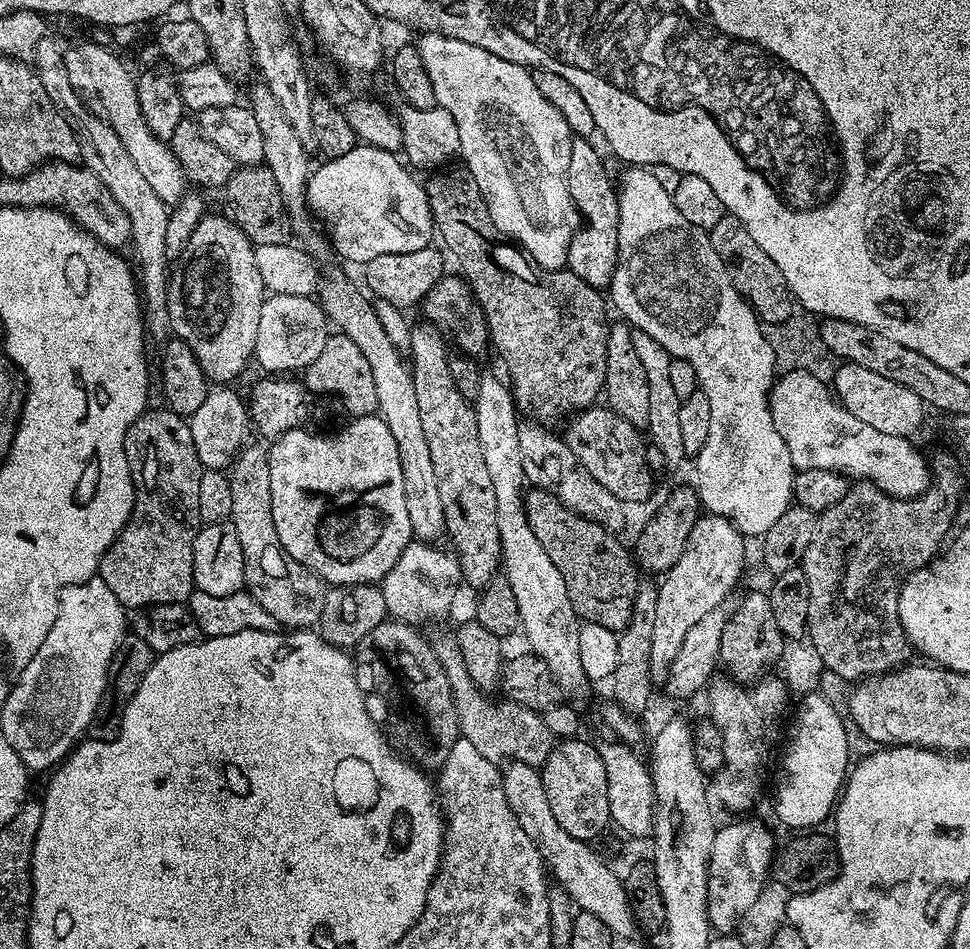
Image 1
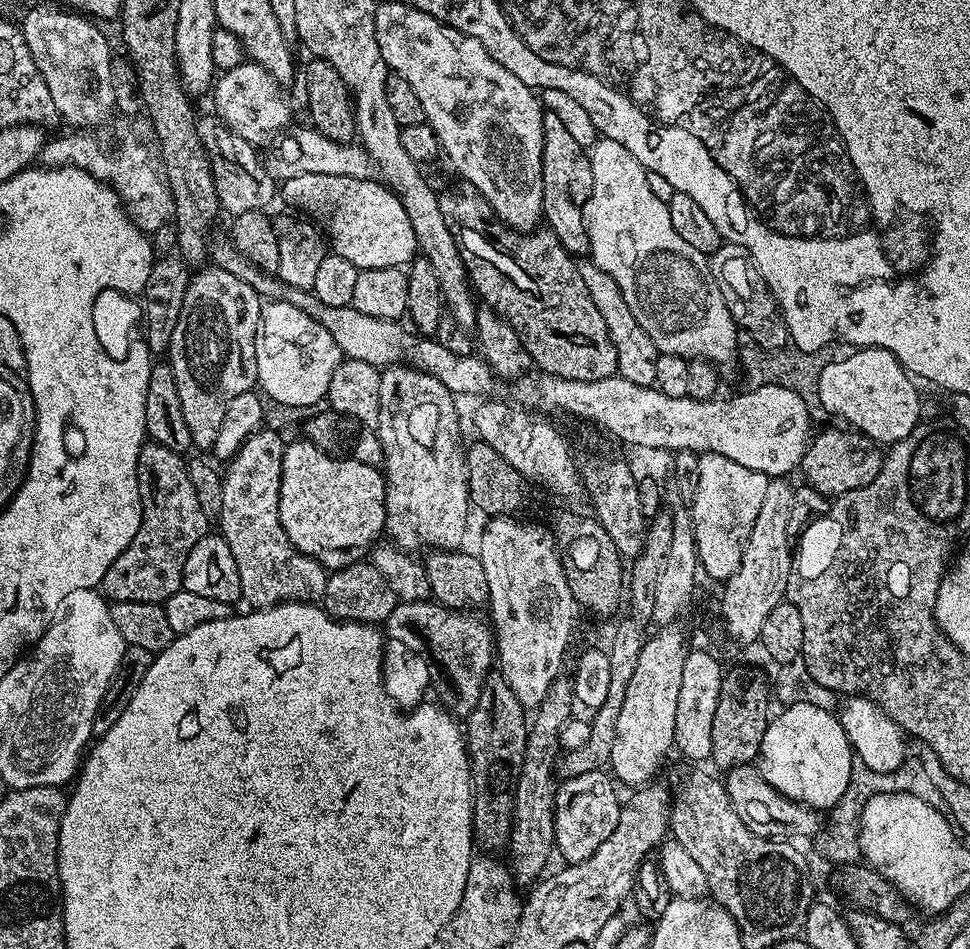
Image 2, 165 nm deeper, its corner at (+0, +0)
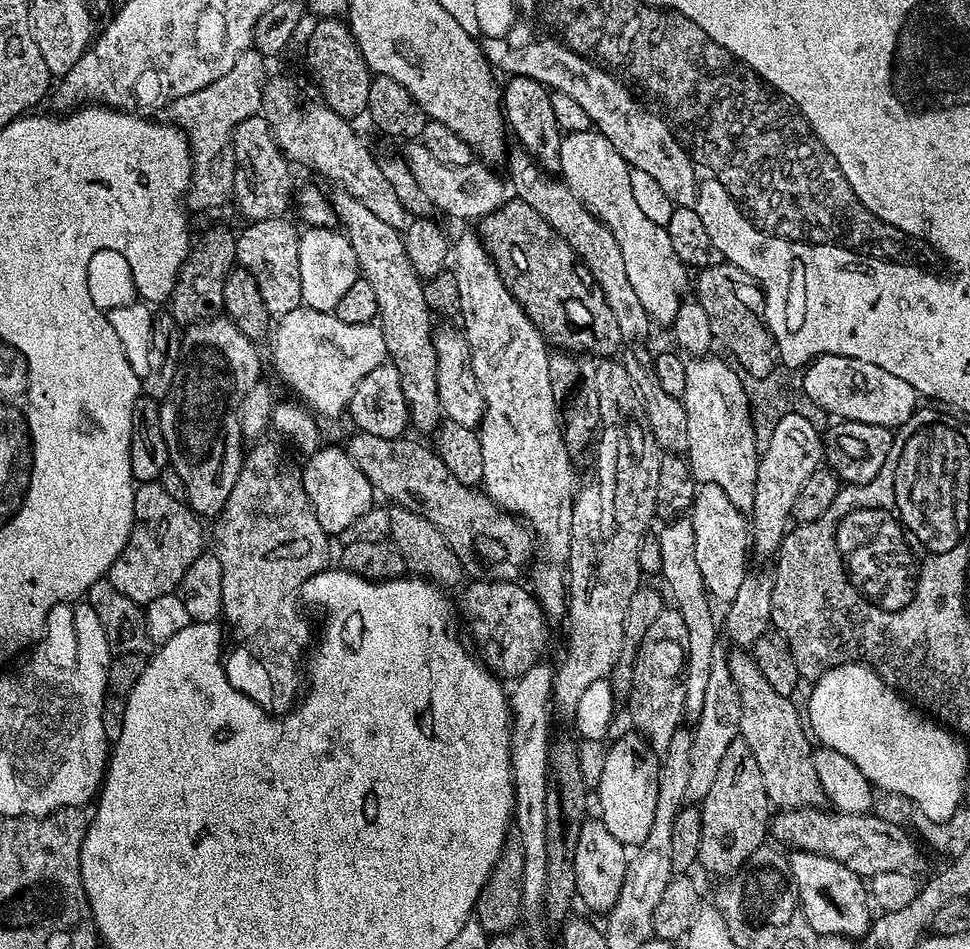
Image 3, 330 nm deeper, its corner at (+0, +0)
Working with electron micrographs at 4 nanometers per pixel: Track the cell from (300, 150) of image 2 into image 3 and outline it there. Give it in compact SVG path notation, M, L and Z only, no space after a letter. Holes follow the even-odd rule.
M408 142L403 145L402 157L407 162L418 182L419 189L429 198L437 213L445 212L456 220L479 221L494 214L503 206L506 199L505 181L495 176L493 169L483 162L473 162L466 166L442 166L438 158L430 155L430 150L419 142Z

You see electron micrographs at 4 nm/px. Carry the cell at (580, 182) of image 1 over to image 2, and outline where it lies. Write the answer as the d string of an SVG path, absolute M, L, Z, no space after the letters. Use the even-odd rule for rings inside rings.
M544 113L544 145L542 146L542 198L543 219L547 227L562 242L566 251L573 254L587 253L588 223L584 220L584 204L592 189L592 175L588 152L574 142L574 137L565 129L564 123L554 114Z

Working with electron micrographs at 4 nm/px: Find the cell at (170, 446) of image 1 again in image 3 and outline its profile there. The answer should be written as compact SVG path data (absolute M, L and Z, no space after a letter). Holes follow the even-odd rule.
M144 482L137 487L134 494L134 518L136 521L132 523L130 538L122 554L114 558L106 578L114 586L114 590L118 590L118 594L126 594L126 598L130 598L135 604L147 606L154 602L154 598L173 595L179 589L186 570L190 570L190 562L194 562L194 558L198 558L205 551L206 528L204 532L200 525L203 524L201 517L185 501L168 494L159 482Z

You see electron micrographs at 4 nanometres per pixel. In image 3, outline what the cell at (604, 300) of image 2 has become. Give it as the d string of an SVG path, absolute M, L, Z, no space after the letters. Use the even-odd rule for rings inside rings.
M516 148L507 155L508 182L513 195L528 206L532 206L542 218L550 222L552 229L557 230L576 252L576 257L589 274L591 281L602 290L606 298L606 304L614 313L617 319L618 330L621 341L628 344L645 343L652 327L652 319L645 310L642 302L639 301L638 294L634 291L634 286L630 283L630 278L626 273L626 262L623 261L622 250L619 249L618 242L614 239L614 234L610 233L605 226L576 195L569 190L564 181L557 177L550 177L536 163L528 152L522 148Z

